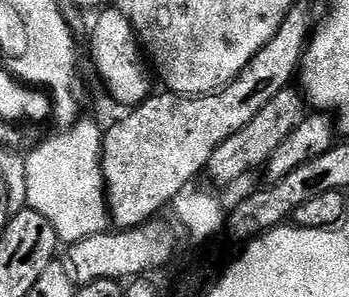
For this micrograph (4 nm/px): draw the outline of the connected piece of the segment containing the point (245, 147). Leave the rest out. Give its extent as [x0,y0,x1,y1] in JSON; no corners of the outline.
[208,87,303,181]

